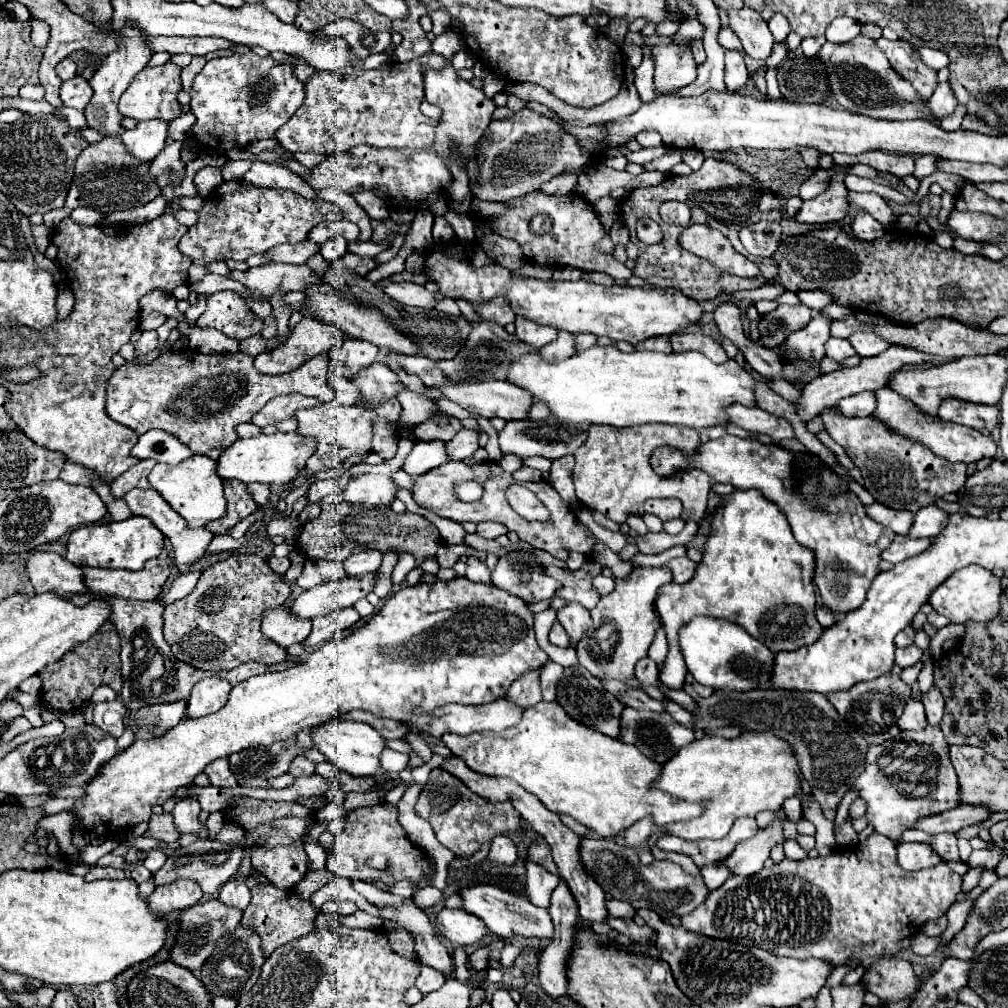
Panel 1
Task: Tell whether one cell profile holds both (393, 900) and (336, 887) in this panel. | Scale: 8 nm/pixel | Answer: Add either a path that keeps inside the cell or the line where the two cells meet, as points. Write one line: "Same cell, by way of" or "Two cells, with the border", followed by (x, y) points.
Two cells, with the border (352, 878), (354, 890), (359, 894), (362, 894), (362, 896), (364, 896), (364, 898), (366, 898), (366, 900), (370, 904), (373, 904), (378, 909)

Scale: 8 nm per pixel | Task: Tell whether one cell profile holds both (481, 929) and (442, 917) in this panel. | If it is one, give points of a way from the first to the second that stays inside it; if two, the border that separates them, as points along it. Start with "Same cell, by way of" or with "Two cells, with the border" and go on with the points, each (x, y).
Same cell, by way of (461, 927)

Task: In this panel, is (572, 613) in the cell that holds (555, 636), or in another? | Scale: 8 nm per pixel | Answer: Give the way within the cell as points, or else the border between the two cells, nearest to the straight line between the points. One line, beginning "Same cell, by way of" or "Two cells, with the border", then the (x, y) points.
Two cells, with the border (556, 621), (559, 621), (561, 623), (561, 626), (563, 626), (563, 628), (565, 629), (565, 632), (567, 632), (567, 636), (569, 636), (571, 647)

